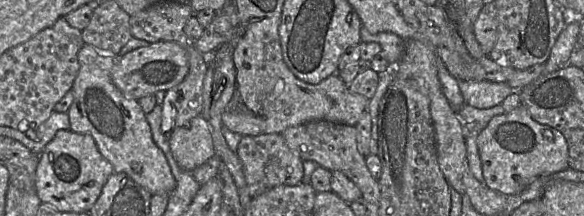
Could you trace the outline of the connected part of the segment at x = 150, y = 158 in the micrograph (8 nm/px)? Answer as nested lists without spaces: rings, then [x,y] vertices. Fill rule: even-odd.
[[[84,44],[79,50],[79,71],[71,88],[74,99],[67,112],[70,121],[70,130],[91,135],[98,150],[113,165],[115,172],[127,174],[152,195],[170,194],[176,187],[176,180],[171,172],[165,154],[153,140],[146,114],[140,107],[138,100],[124,96],[112,81],[111,74],[115,56],[98,50],[89,44]]]

